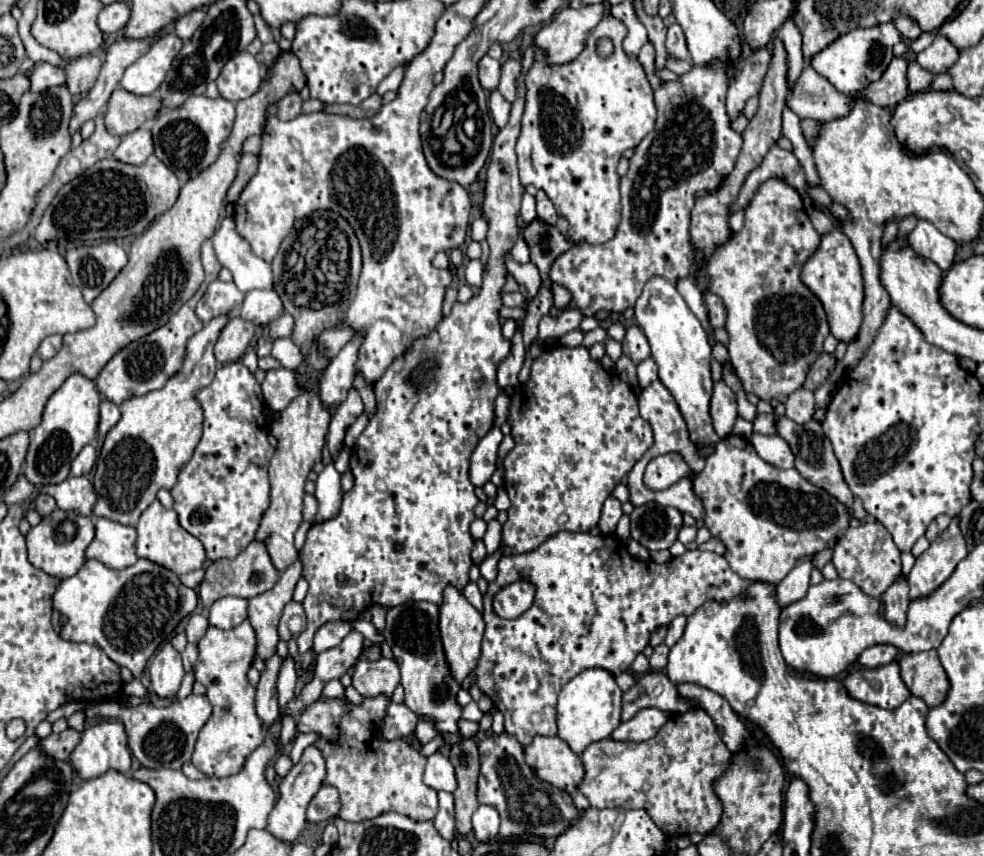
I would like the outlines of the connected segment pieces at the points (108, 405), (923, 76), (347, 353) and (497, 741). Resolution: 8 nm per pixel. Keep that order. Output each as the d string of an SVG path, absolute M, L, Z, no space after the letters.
M103 400L101 402L101 414L99 414L99 442L103 442L105 434L119 422L119 418L121 418L121 414L119 414L117 404Z
M909 62L907 80L909 80L909 92L919 92L919 90L929 88L933 74L927 74L927 70L923 70L917 62Z
M351 338L341 352L331 360L331 364L321 374L321 402L325 408L337 408L345 402L349 388L355 378L355 358L359 350L359 338Z
M493 736L479 744L481 754L481 776L477 784L477 800L481 804L493 806L501 816L499 836L533 836L541 840L557 838L563 834L577 818L579 810L575 808L571 796L547 782L543 782L525 762L523 746L507 736Z

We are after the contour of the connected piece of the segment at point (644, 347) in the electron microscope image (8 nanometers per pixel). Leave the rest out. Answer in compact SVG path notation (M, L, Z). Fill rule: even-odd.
M639 326L627 328L627 334L623 338L623 354L631 358L635 365L651 356L649 342L643 338L643 330L639 330Z

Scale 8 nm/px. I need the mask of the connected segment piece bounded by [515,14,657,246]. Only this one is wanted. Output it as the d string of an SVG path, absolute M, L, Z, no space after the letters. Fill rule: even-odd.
M605 14L603 20L595 26L585 42L585 50L571 64L549 68L543 60L543 54L535 54L535 64L527 74L527 102L523 114L523 130L517 140L517 158L519 158L519 176L523 186L533 184L539 190L545 190L557 214L569 222L567 240L573 244L603 244L611 240L621 222L621 192L619 192L619 174L617 164L627 148L635 148L655 126L657 108L653 102L653 90L645 78L641 64L625 56L621 42L625 38L625 26L615 20L611 14ZM601 38L613 42L611 56L599 56L597 46Z

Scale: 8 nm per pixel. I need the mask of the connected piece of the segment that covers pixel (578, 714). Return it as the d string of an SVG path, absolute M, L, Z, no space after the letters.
M591 668L567 682L557 702L557 724L557 736L565 740L575 754L583 754L589 744L609 738L621 724L621 690L615 684L615 678L607 670Z

